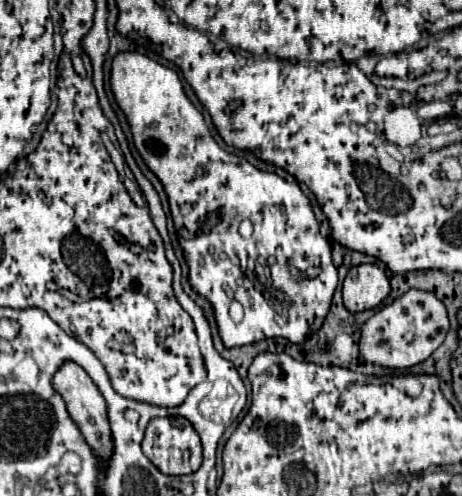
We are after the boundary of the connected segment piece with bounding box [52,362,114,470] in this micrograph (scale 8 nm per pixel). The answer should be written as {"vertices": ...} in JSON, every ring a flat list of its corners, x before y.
{"vertices":[[66,362,54,376,54,390,64,398,68,412,74,420,74,424,78,426,78,430,82,432,84,440,88,442,88,446,92,448,94,456,102,460,102,470,106,468,106,462,112,456,112,432,110,432,110,424,108,424,108,414,106,414,106,400,100,394,100,390,96,388,96,384,92,382,92,378,74,362]]}

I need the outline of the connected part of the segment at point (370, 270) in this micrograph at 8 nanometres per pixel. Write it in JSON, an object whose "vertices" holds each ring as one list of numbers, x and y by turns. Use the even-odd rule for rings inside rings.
{"vertices":[[360,264,360,266,352,266,344,278,342,284,342,296,344,296,344,306,350,312,362,312,362,310,370,310,376,308,390,292,390,282,386,280,386,272,380,270,376,264]]}

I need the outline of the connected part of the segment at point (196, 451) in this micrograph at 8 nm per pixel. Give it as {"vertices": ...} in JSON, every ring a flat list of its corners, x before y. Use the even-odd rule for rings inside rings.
{"vertices":[[166,416,166,418,152,418,148,422,142,451,160,472,170,476,192,474,202,464,202,444,194,426,182,416]]}

